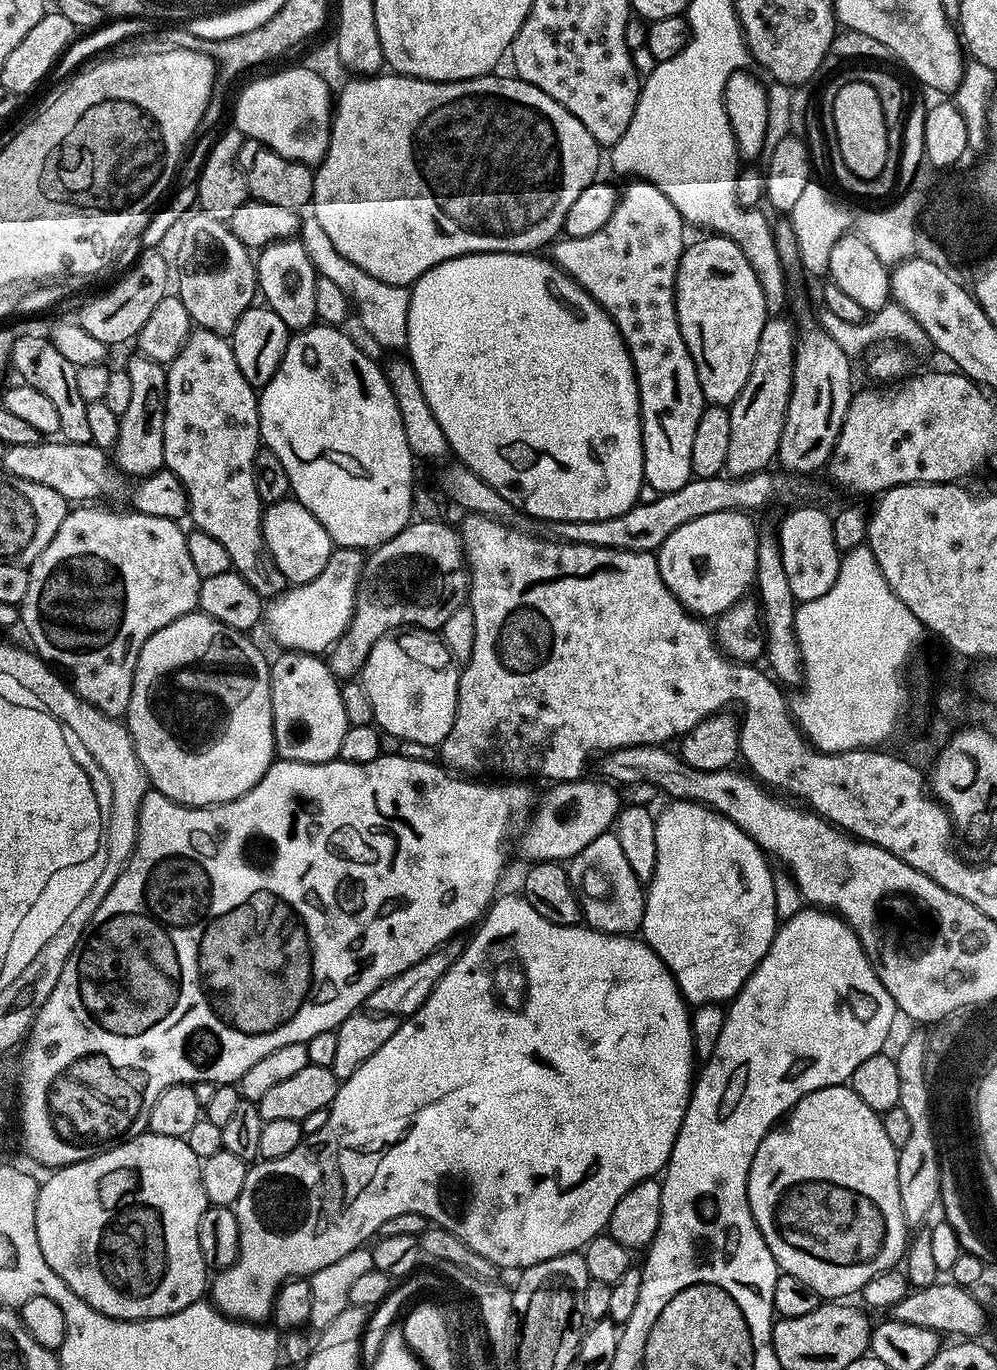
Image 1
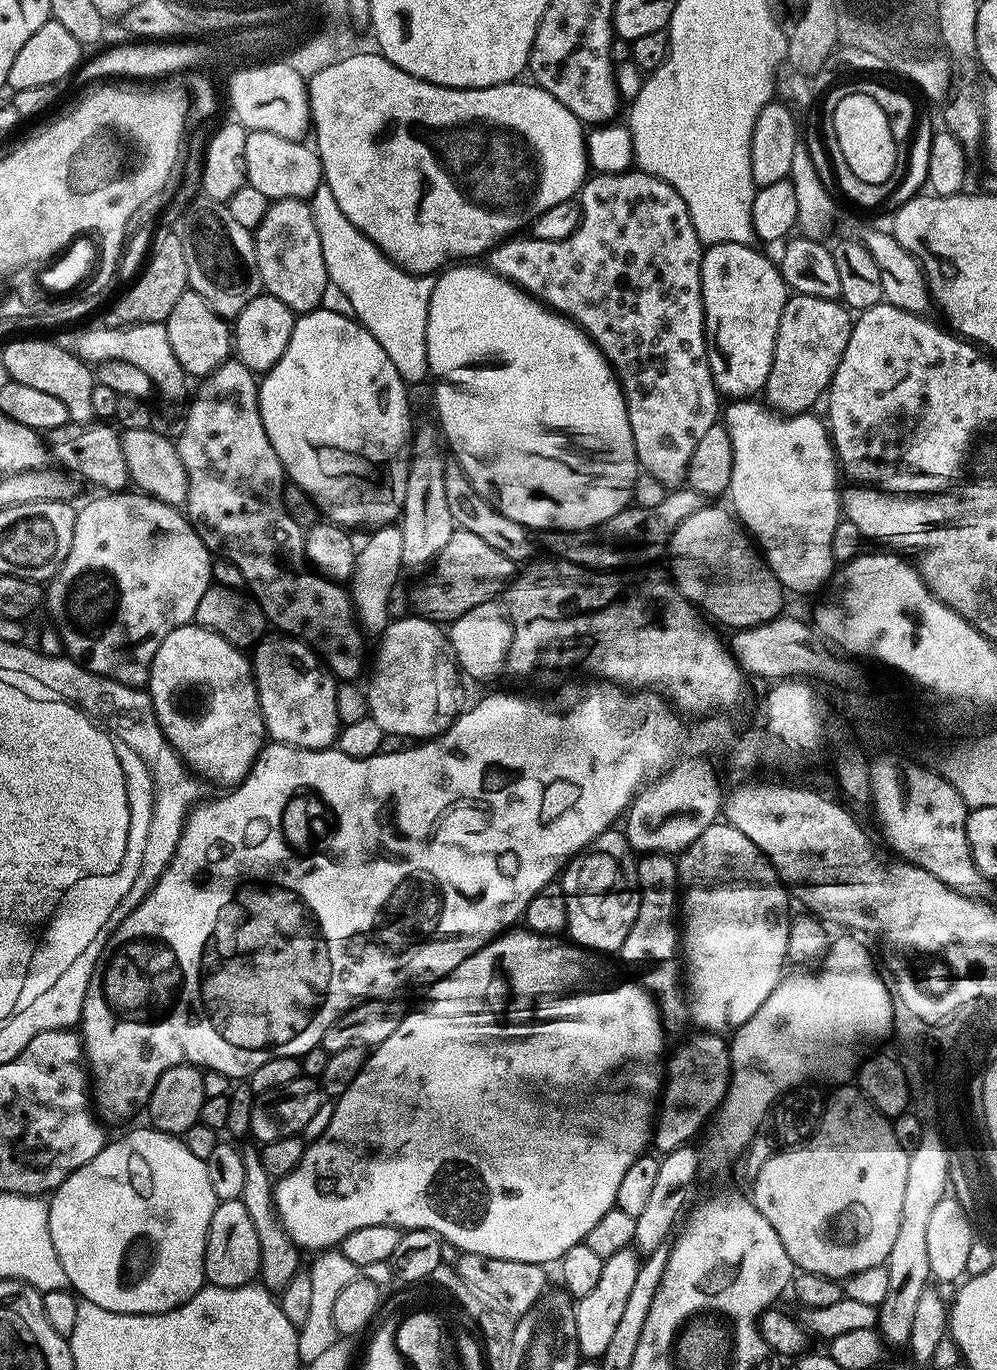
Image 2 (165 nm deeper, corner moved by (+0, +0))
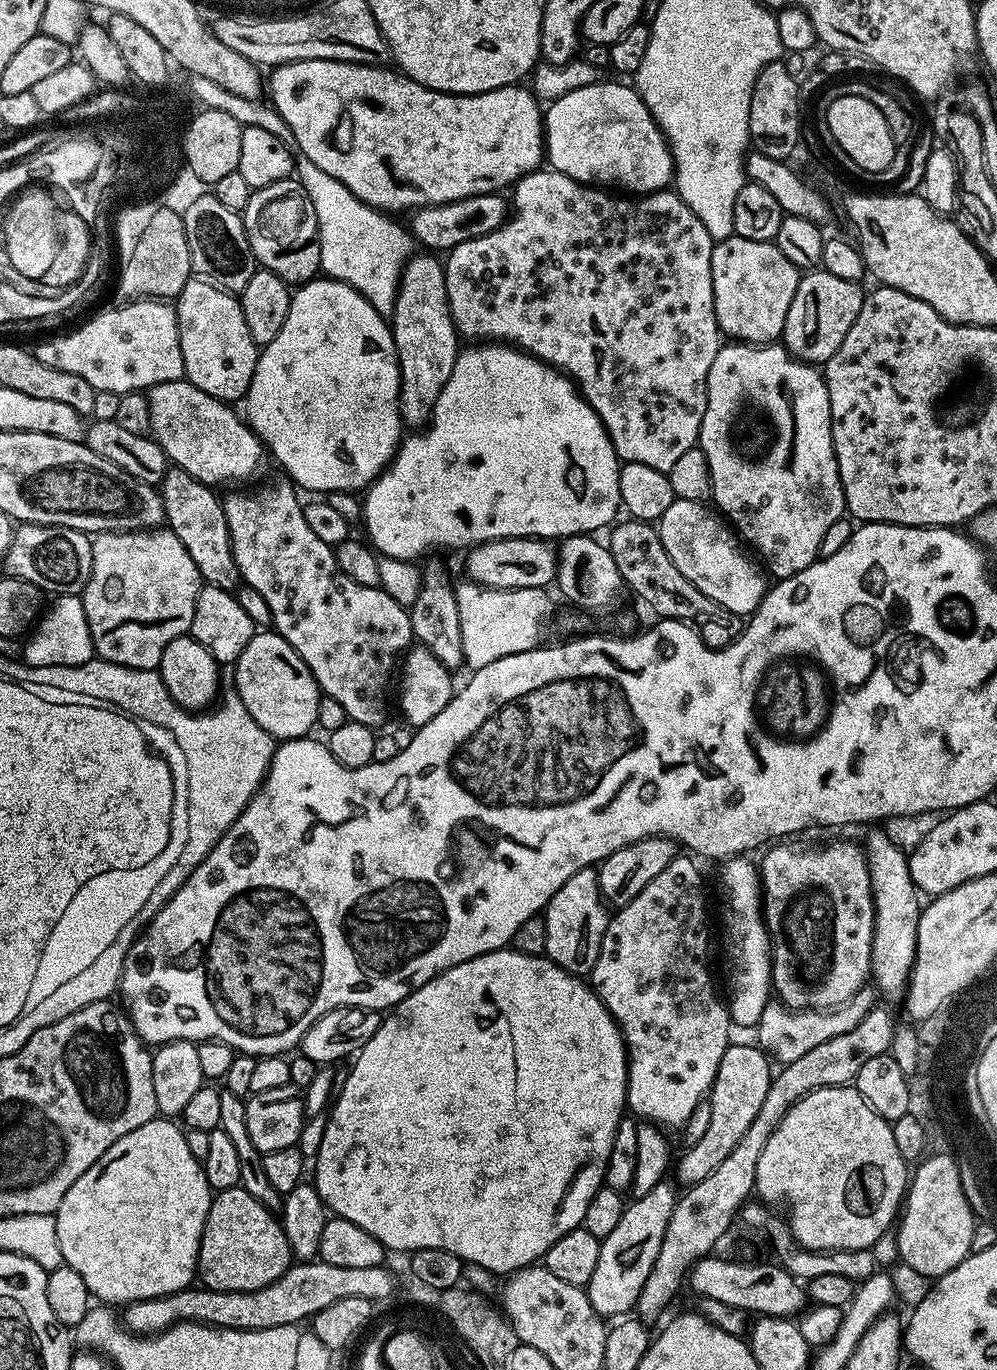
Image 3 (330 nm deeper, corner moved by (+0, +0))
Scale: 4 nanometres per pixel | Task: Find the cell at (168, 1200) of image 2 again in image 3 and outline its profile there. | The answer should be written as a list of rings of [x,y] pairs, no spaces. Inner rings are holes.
[[[157,1118],[146,1122],[146,1126],[138,1126],[138,1130],[130,1130],[130,1134],[118,1138],[118,1142],[114,1142],[114,1146],[110,1146],[110,1150],[106,1150],[106,1154],[102,1154],[102,1158],[98,1158],[98,1162],[94,1162],[94,1166],[90,1166],[90,1170],[86,1170],[86,1174],[82,1174],[82,1178],[78,1178],[74,1186],[70,1186],[70,1190],[66,1190],[62,1202],[56,1207],[54,1213],[62,1261],[74,1270],[78,1270],[78,1274],[82,1274],[82,1282],[86,1282],[89,1293],[95,1299],[96,1296],[100,1299],[97,1301],[108,1306],[117,1306],[116,1304],[127,1306],[139,1300],[162,1298],[181,1292],[183,1288],[189,1287],[198,1276],[200,1239],[206,1222],[206,1214],[212,1205],[213,1195],[213,1189],[209,1188],[206,1182],[203,1163],[196,1160],[194,1154],[190,1154],[190,1146],[186,1146],[185,1129],[168,1118]]]

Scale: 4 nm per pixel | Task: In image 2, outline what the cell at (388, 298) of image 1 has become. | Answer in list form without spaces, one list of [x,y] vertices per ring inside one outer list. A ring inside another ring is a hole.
[[[327,186],[316,189],[310,197],[312,205],[312,217],[314,226],[318,232],[318,242],[322,244],[322,262],[326,262],[326,274],[328,282],[334,283],[338,289],[346,294],[347,300],[353,306],[352,316],[363,328],[374,334],[378,346],[394,362],[394,370],[404,380],[405,385],[413,386],[423,379],[427,379],[428,359],[426,358],[426,318],[428,317],[428,303],[430,294],[436,285],[435,279],[428,274],[407,272],[405,268],[399,268],[391,258],[370,238],[364,234],[344,214],[338,210],[338,204],[334,202],[334,194],[330,194]]]

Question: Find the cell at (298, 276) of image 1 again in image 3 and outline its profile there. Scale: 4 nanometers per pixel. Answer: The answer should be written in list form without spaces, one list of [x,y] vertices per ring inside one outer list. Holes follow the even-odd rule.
[[[289,178],[270,182],[270,186],[255,189],[246,202],[242,213],[246,238],[250,242],[250,250],[254,254],[257,265],[282,278],[289,286],[307,284],[320,272],[320,235],[318,234],[318,214],[314,214],[314,202],[306,194],[304,185],[299,179]]]

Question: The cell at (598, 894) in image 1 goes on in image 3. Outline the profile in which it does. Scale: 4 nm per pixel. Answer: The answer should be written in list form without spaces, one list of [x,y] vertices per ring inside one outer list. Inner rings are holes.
[[[583,868],[570,874],[554,898],[550,898],[542,915],[546,926],[544,955],[572,976],[584,978],[591,974],[594,962],[598,962],[598,950],[602,950],[602,938],[610,919],[609,905],[600,895],[596,868]]]

